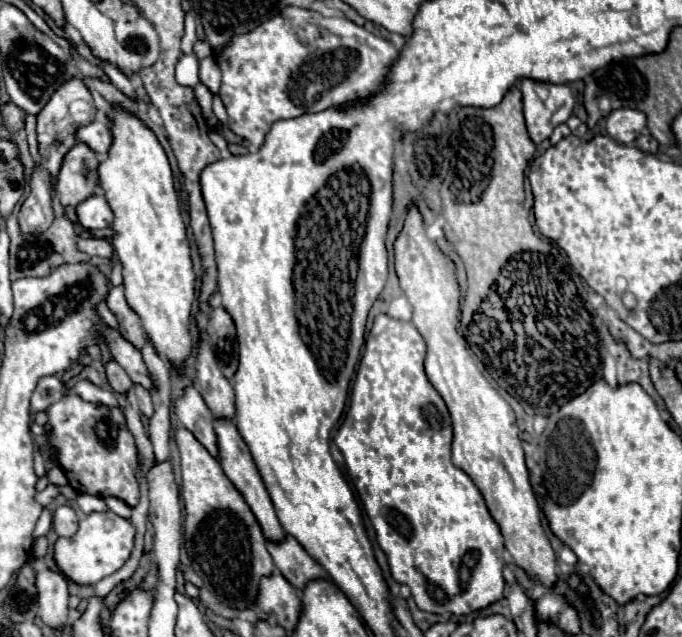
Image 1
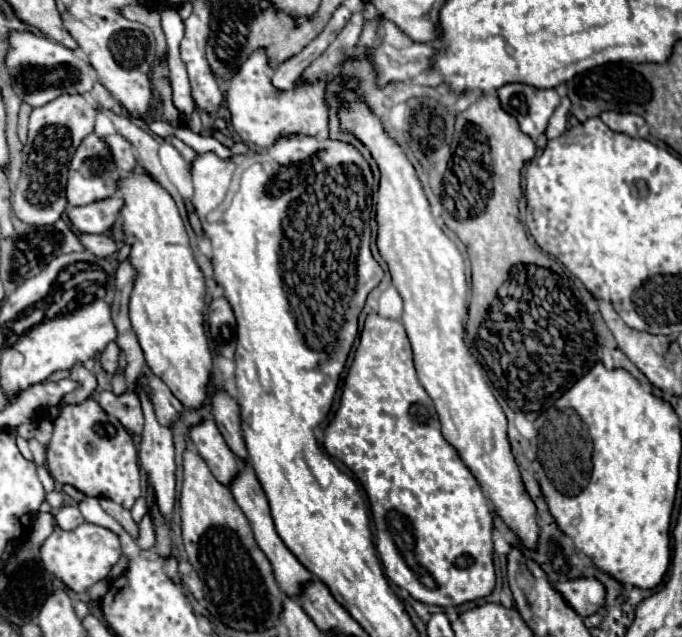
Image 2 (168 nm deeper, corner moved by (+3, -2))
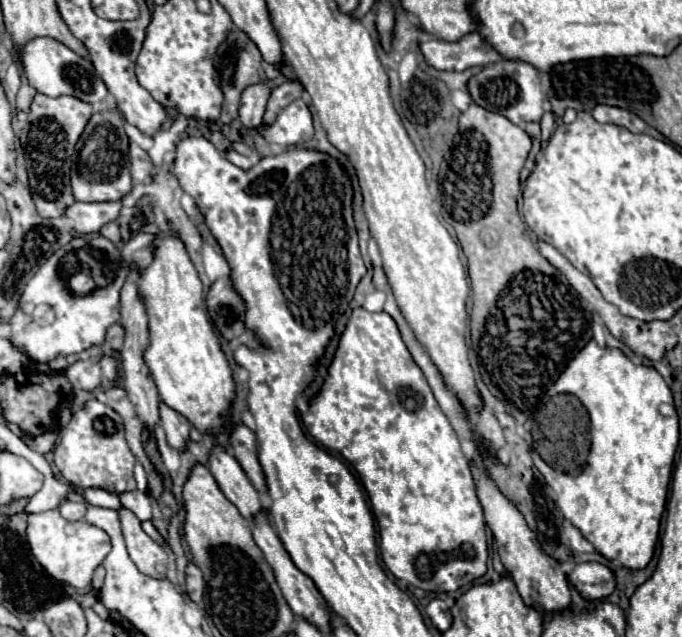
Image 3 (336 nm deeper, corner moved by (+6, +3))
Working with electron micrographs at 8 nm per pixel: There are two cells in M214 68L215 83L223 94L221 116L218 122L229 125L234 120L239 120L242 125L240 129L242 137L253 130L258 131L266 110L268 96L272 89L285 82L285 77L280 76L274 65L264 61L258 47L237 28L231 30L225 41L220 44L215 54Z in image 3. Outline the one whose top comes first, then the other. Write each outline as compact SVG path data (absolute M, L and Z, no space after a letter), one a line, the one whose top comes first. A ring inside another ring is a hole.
M235 28L227 34L225 41L220 44L217 54L215 54L215 83L223 94L223 104L221 116L218 122L225 125L231 124L234 120L239 120L239 108L241 95L248 86L263 83L263 81L273 81L280 76L278 69L274 65L266 63L258 47L247 37L247 35Z
M278 76L273 81L263 81L263 83L257 83L257 85L248 86L245 89L241 95L239 108L242 137L253 130L259 130L270 92L284 82L285 77Z

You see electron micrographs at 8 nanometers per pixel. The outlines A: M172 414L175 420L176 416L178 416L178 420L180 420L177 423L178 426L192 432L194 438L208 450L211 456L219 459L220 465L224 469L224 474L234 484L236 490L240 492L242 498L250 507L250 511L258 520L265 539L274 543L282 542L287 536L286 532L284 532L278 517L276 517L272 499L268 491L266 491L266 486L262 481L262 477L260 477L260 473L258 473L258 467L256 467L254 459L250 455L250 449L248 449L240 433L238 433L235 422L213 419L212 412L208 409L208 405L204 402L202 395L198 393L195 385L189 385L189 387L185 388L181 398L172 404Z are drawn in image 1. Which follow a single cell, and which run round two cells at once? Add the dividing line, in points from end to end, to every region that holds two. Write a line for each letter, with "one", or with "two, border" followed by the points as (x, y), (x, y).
A: two, border (213, 419), (212, 425), (217, 437), (219, 458)

